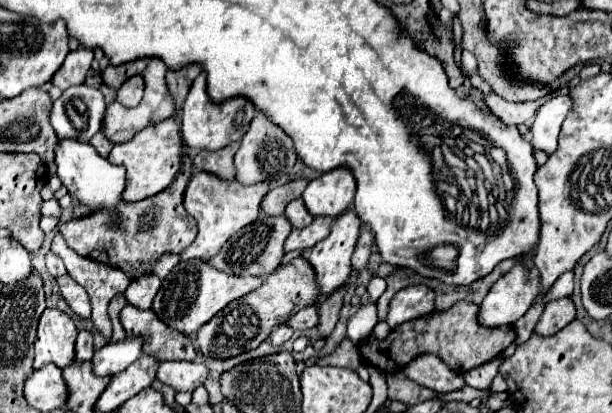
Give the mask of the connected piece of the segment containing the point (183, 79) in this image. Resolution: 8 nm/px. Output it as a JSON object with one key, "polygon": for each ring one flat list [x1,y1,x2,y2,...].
{"polygon":[[190,63,190,65,182,67,182,69,170,69,166,73,168,87,170,87,170,91,172,91,174,99,176,99,176,115,178,115,178,111,180,111,180,107,182,107,186,95,188,95,188,89,190,89,192,81,198,77,200,71,202,71,202,67,198,63]]}

